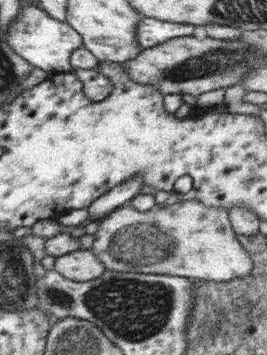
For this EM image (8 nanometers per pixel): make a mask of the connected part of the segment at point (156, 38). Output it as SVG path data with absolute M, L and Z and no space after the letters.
M140 18L136 25L136 39L142 49L153 47L174 37L191 36L194 25L161 21L155 18Z

